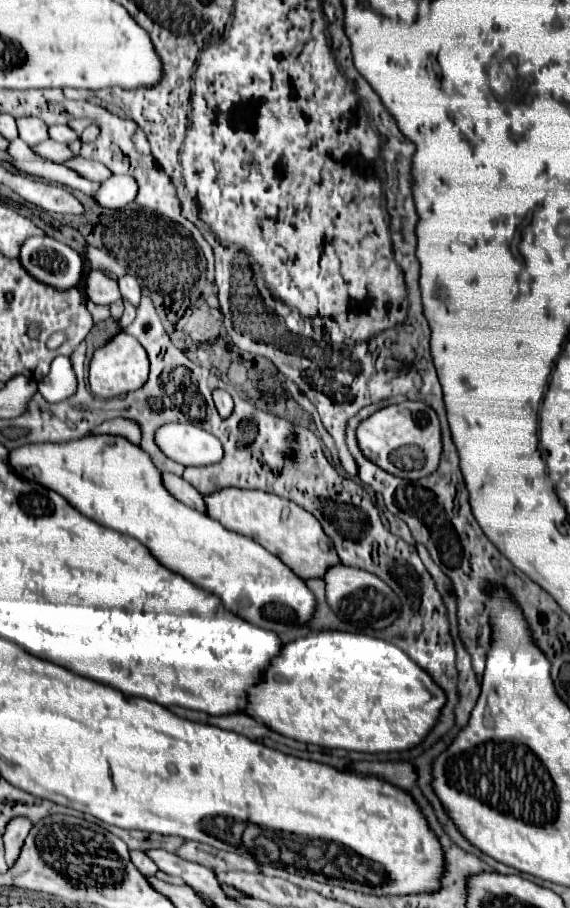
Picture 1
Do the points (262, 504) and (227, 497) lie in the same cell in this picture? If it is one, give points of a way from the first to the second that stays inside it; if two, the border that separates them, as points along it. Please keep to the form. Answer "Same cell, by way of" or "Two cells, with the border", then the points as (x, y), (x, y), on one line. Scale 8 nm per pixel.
Same cell, by way of (244, 500)

